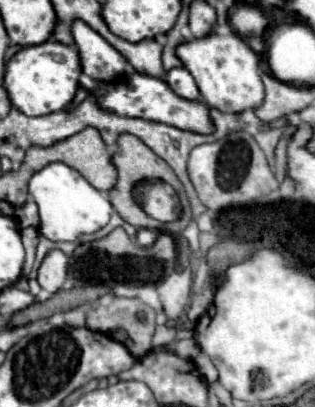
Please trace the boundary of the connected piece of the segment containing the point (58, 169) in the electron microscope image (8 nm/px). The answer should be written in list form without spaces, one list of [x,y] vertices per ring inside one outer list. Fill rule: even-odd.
[[[50,163],[38,173],[34,173],[28,185],[28,195],[32,195],[34,203],[38,205],[40,235],[54,243],[58,241],[72,243],[72,241],[78,241],[84,233],[100,231],[108,223],[114,211],[106,193],[94,189],[76,169],[64,163]]]

